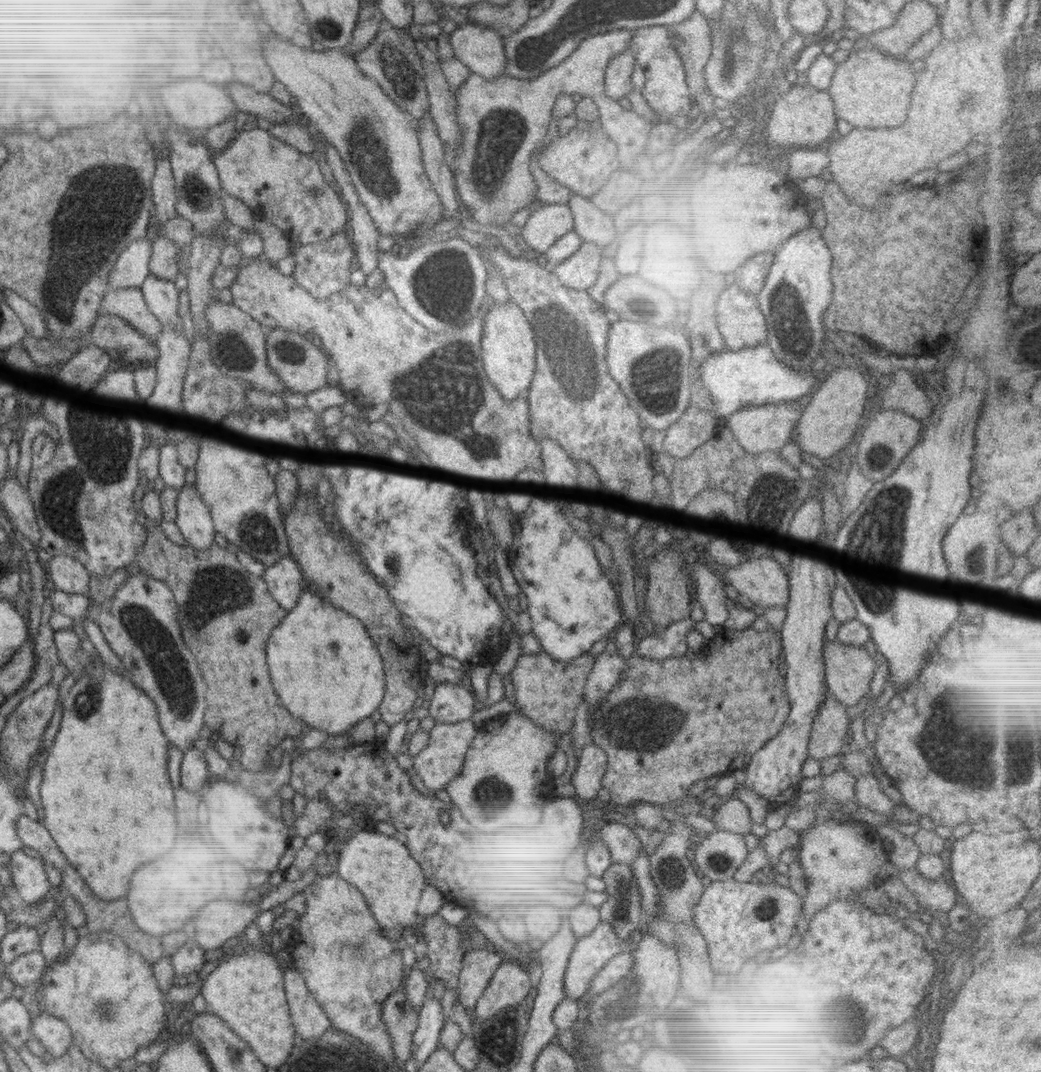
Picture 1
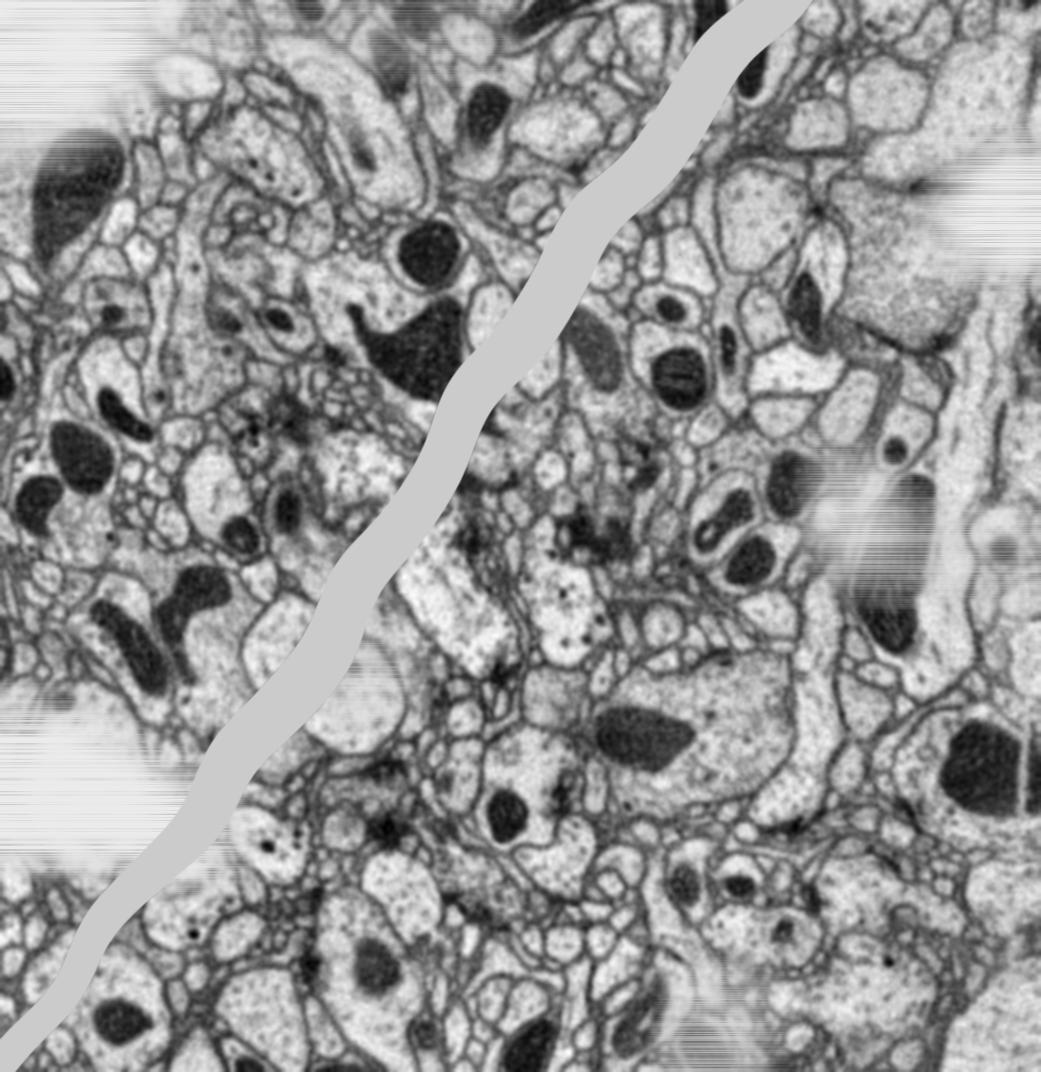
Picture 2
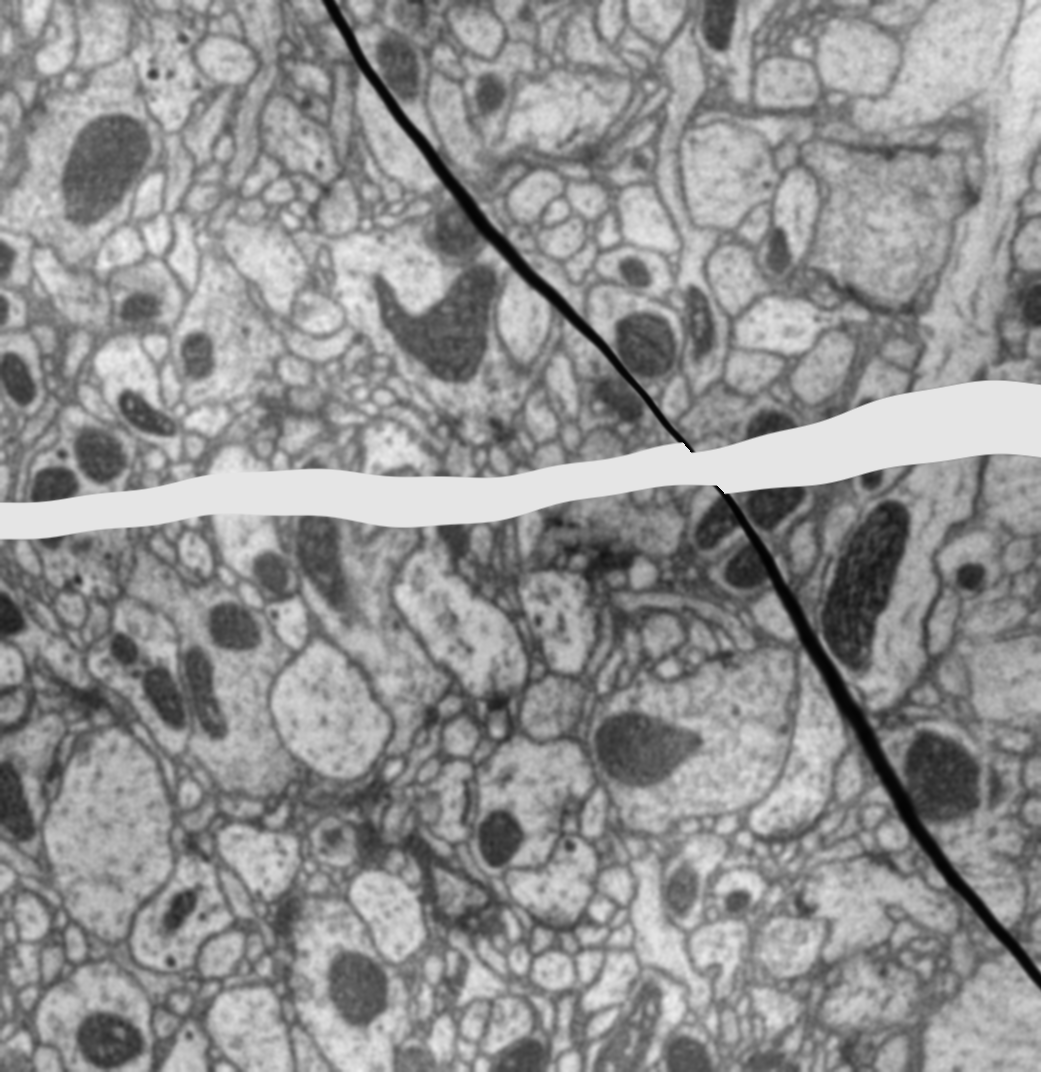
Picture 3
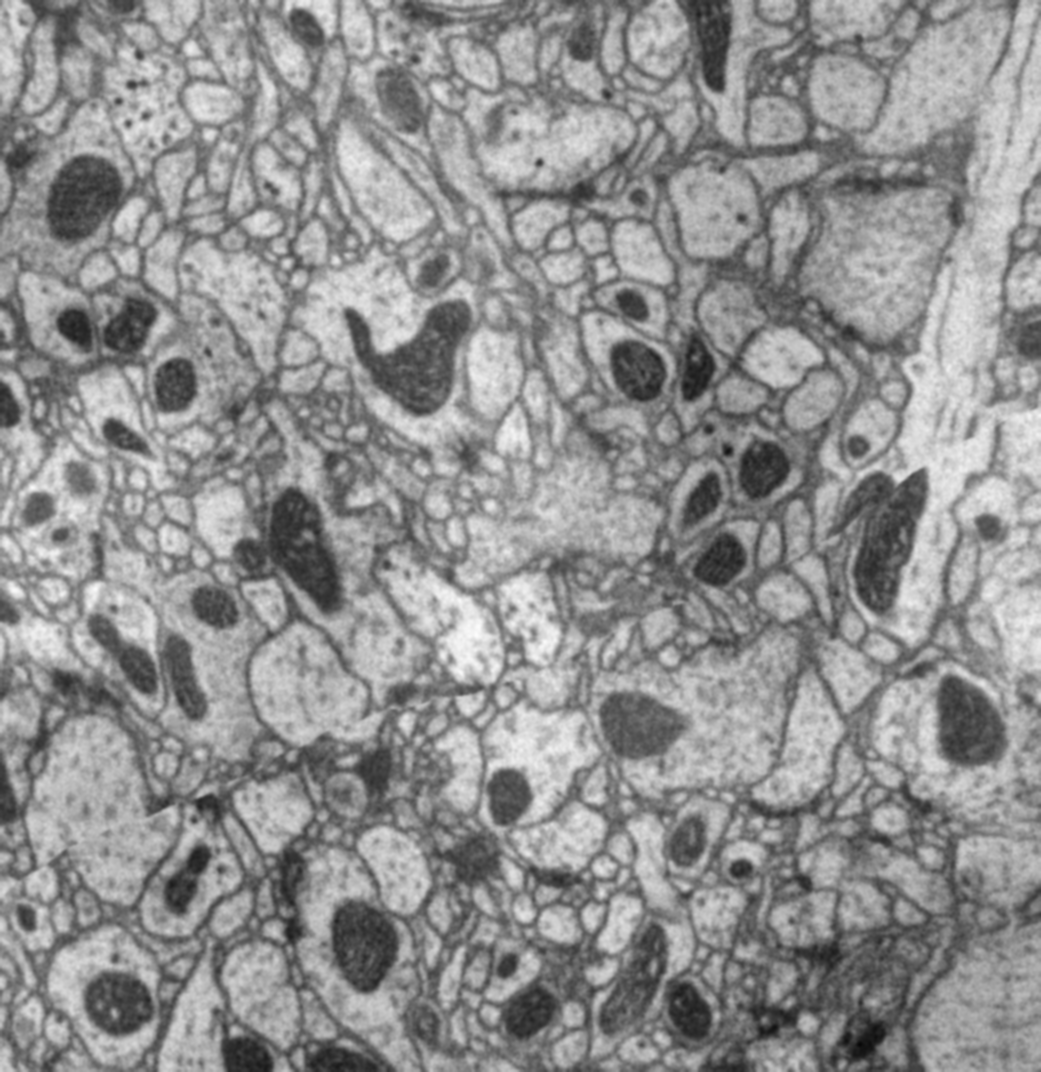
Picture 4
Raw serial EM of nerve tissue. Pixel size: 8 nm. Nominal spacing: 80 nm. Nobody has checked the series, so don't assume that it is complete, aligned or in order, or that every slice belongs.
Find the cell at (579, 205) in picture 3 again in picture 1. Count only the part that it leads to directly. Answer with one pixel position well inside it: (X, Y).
(591, 225)

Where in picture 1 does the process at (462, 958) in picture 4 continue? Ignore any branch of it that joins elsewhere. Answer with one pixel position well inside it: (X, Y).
(426, 1039)

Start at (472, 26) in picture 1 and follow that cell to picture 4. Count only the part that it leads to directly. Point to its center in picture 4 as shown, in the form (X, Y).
(474, 61)

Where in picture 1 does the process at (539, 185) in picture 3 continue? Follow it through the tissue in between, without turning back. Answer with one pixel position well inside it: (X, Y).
(546, 226)

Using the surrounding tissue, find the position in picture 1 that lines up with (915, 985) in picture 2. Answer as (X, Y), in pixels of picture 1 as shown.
(901, 966)

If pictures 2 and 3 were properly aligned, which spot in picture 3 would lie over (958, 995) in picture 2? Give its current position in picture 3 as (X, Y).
(954, 992)

